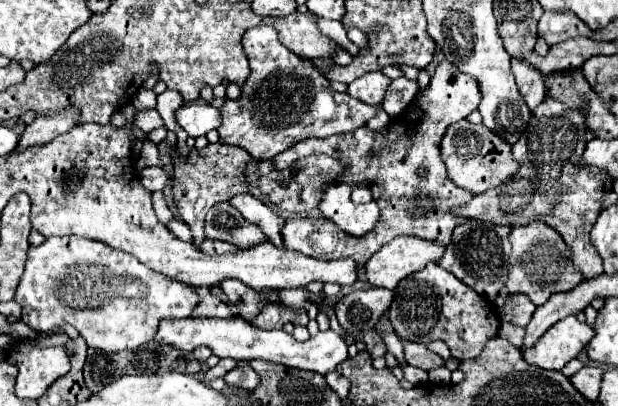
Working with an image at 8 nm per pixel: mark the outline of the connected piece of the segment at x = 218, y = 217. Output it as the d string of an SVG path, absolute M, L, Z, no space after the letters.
M216 203L206 215L206 237L228 241L242 249L268 241L258 225L248 223L230 203Z

